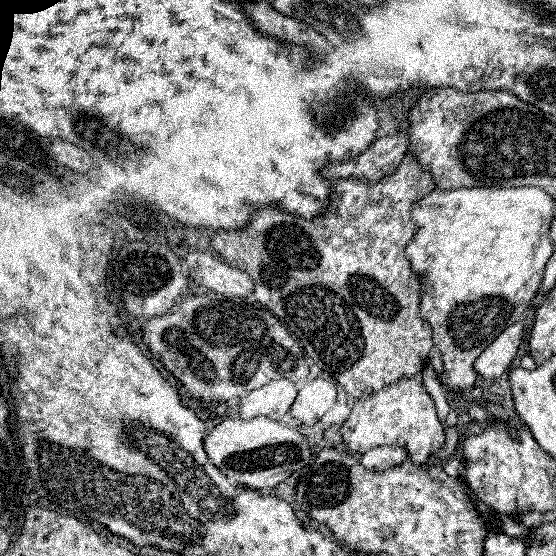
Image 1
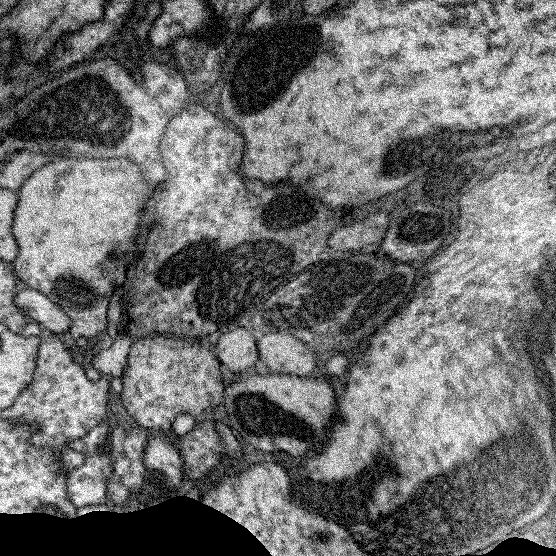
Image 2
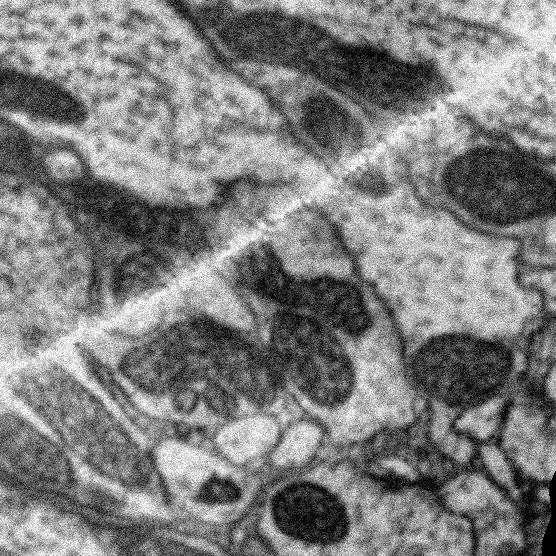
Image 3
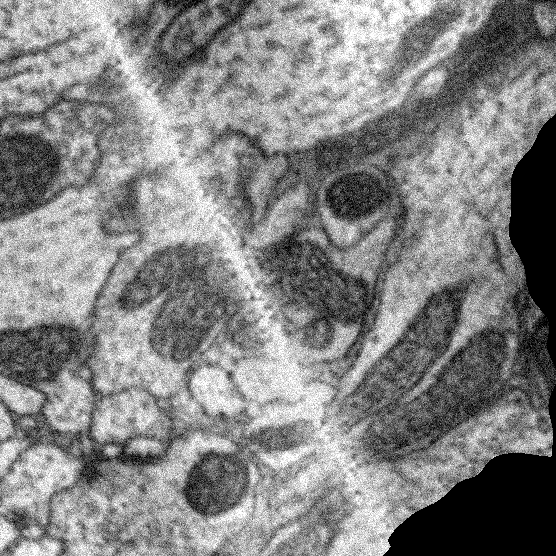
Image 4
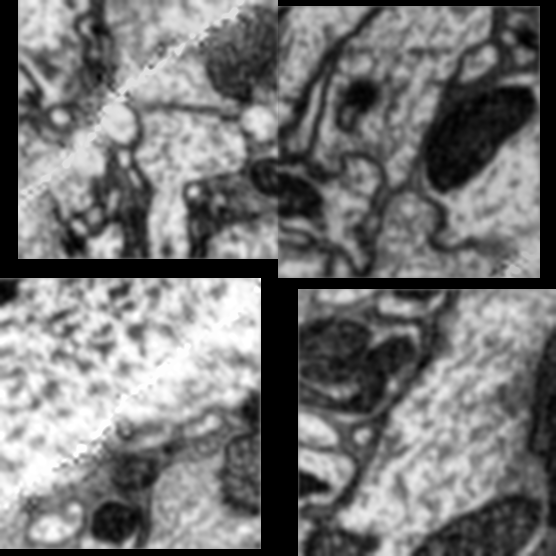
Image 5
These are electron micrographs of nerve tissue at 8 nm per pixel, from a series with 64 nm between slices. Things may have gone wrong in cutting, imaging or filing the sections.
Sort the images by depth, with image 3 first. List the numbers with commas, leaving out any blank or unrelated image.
3, 4, 1, 2, 5

